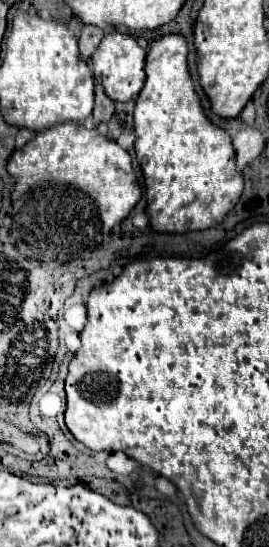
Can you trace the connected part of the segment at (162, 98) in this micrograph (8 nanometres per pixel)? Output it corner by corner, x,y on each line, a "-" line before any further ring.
180,33
148,43
146,83
134,109
136,159
146,179
150,225
156,231
186,233
216,227
244,191
230,133
216,127
200,105
188,71
188,41

